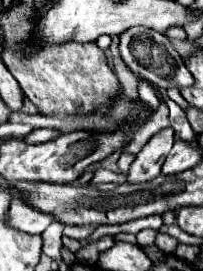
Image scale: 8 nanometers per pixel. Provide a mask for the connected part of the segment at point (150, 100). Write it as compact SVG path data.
M139 80L139 98L141 98L147 106L151 106L153 110L157 110L159 98L157 98L157 94L155 94L153 84L149 84L147 80Z

